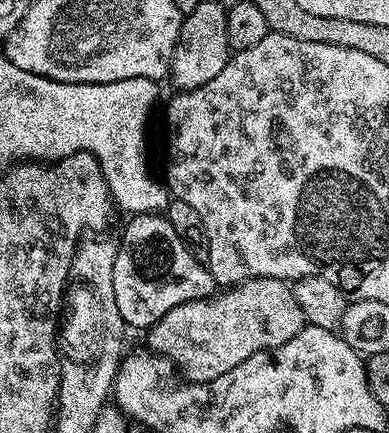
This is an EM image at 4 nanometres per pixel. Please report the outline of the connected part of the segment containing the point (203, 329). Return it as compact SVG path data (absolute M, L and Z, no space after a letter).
M256 278L227 287L205 300L172 306L164 318L149 328L148 348L166 357L181 375L182 372L186 375L183 377L187 381L203 384L220 378L220 374L228 374L228 370L240 366L252 354L284 346L306 325L304 310L300 310L300 302L296 302L294 289L287 281Z

